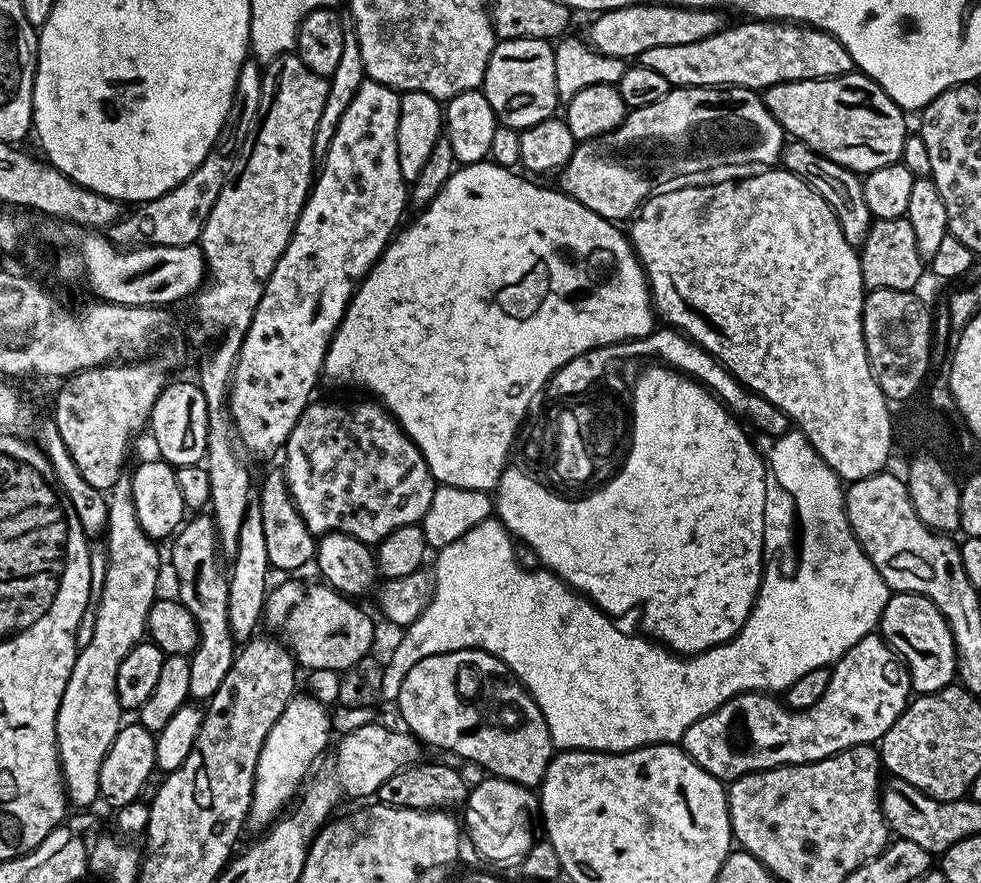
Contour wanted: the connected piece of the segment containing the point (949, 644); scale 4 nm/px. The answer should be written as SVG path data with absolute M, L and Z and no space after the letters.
M892 592L882 610L878 632L906 665L917 693L937 692L957 679L956 647L952 631L930 598L919 596L917 592Z

